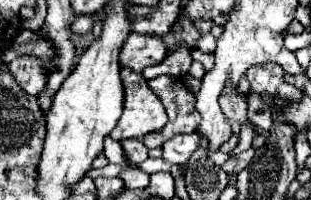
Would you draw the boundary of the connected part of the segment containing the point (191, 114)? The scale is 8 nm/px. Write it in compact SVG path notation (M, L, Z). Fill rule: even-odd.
M158 76L150 82L150 88L162 100L166 114L168 114L168 122L160 132L152 132L142 138L142 142L148 148L160 148L166 140L174 138L176 134L194 132L198 128L200 114L194 108L196 96L184 86L180 78Z

